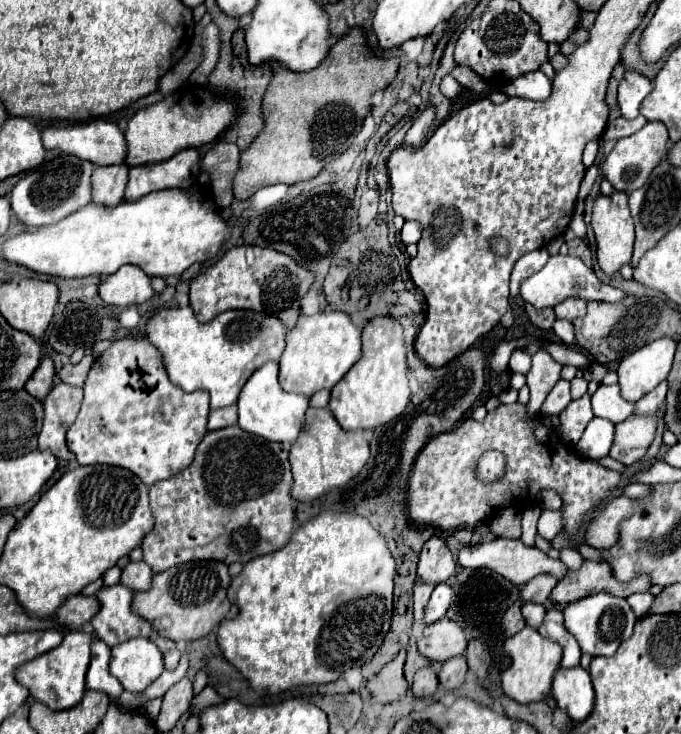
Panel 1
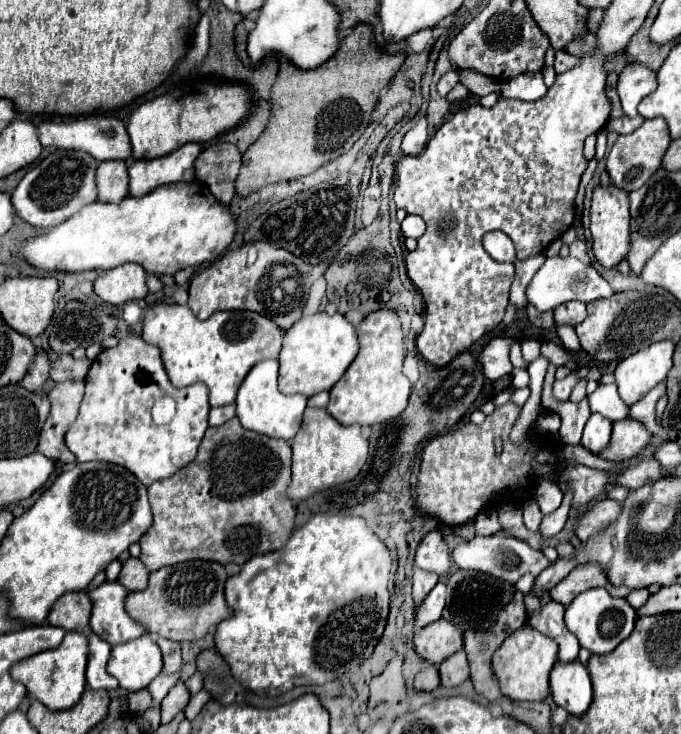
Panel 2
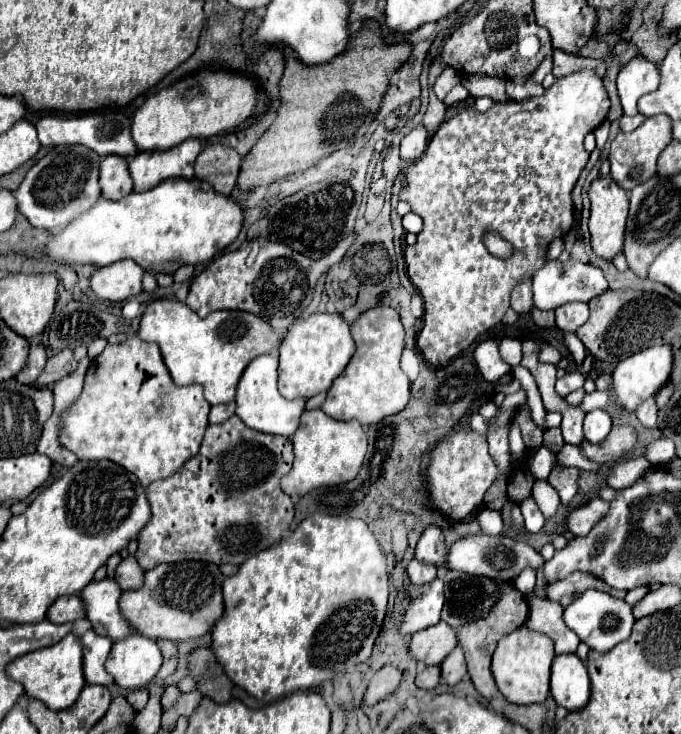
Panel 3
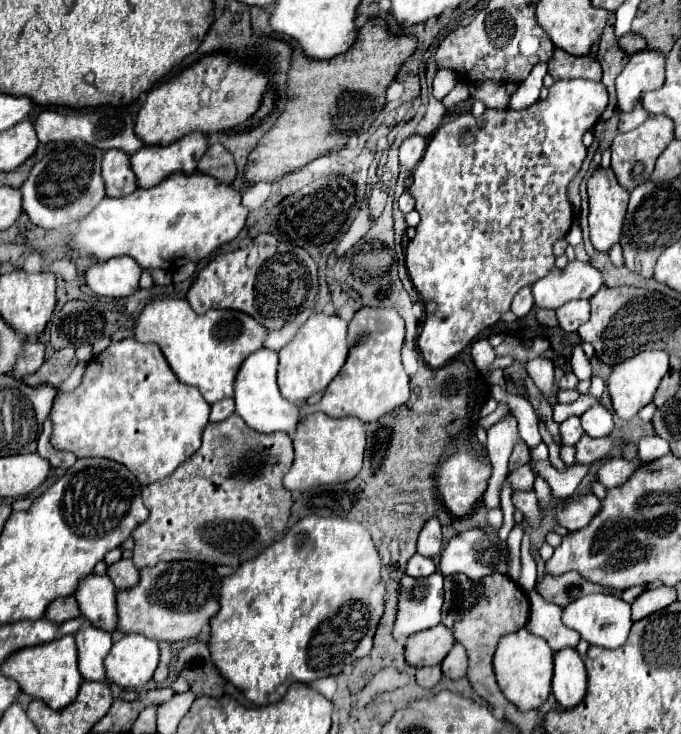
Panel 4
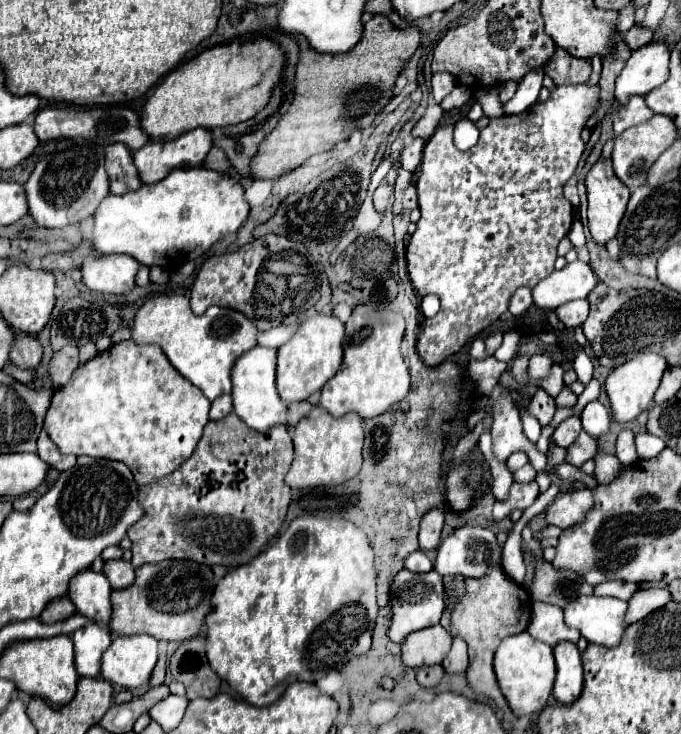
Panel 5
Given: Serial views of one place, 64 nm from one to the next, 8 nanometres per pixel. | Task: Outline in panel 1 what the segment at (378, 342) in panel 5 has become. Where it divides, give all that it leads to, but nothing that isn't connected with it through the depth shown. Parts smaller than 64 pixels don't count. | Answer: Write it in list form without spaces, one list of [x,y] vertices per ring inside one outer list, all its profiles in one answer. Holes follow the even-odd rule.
[[[392,316],[372,318],[362,332],[362,358],[332,388],[330,410],[338,424],[348,432],[374,430],[402,414],[404,408],[408,406],[408,400],[410,386],[402,326]]]

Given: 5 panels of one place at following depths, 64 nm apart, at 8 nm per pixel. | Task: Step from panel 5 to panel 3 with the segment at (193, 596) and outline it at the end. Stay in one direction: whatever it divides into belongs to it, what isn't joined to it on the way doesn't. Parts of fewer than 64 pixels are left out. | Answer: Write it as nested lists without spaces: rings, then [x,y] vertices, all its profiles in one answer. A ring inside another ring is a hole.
[[[160,564],[154,570],[146,572],[144,586],[140,590],[124,592],[120,608],[124,608],[124,616],[128,616],[128,622],[148,638],[166,638],[172,642],[200,638],[224,616],[222,582],[224,574],[216,564]]]

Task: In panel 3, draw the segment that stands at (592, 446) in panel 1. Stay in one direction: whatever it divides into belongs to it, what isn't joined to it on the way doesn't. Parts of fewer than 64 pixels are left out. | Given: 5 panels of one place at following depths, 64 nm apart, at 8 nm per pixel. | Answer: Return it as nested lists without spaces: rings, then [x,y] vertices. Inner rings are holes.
[[[592,410],[586,414],[584,420],[584,440],[588,440],[590,444],[600,444],[606,440],[610,428],[612,428],[610,414],[604,410]]]

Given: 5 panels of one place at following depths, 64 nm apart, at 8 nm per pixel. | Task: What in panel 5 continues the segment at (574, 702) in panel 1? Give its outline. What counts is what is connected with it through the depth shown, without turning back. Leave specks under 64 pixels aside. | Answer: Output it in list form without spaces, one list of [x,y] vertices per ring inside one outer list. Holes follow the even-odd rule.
[[[558,644],[554,648],[556,658],[556,680],[554,698],[562,704],[574,704],[584,688],[582,658],[576,644]]]

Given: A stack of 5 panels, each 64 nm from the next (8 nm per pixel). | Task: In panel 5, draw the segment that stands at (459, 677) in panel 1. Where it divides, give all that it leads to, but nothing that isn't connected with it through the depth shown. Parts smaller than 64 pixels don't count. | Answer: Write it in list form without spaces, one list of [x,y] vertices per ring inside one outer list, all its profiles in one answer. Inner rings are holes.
[[[454,638],[452,642],[452,650],[448,652],[448,656],[442,662],[444,670],[448,674],[464,674],[468,668],[468,654],[466,654],[466,644],[460,638]]]

